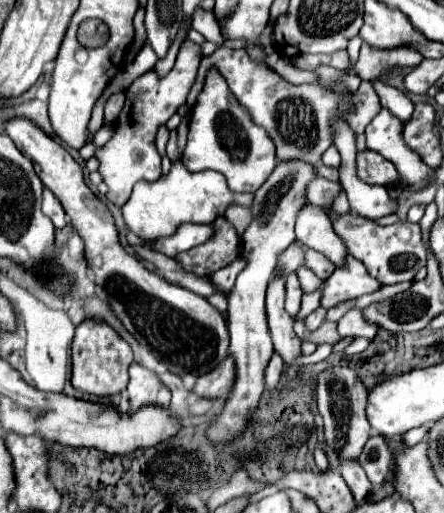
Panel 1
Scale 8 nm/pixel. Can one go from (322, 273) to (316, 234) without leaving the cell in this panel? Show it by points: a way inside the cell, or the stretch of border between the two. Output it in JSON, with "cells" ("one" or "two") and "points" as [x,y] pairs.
{"cells":"two","points":[[302,246],[311,248],[312,250],[318,251],[320,254],[323,254],[327,259],[331,260],[332,266],[334,266],[335,268]]}

